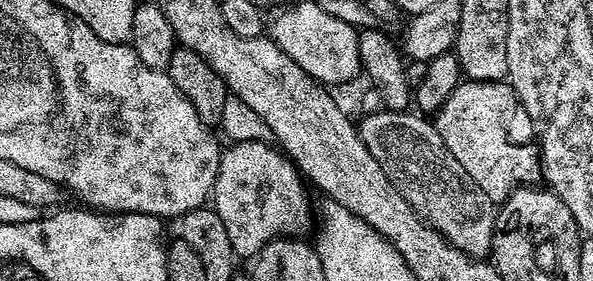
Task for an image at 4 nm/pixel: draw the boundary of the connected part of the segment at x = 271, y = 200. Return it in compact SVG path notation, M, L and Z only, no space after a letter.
M258 139L232 142L219 157L213 208L225 223L234 254L239 257L258 255L274 239L302 236L311 223L308 188L299 168L278 146L267 143Z

